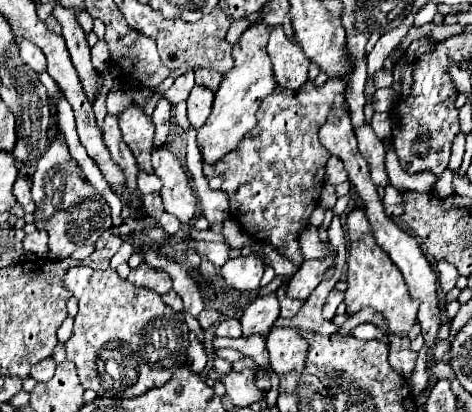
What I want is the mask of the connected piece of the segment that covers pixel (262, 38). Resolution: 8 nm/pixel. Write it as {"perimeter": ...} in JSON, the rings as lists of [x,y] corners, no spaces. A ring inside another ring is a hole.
{"perimeter":[[[259,18],[259,20],[251,22],[249,30],[245,30],[245,34],[233,46],[235,64],[229,72],[223,74],[223,82],[215,94],[213,112],[207,118],[205,126],[201,130],[197,130],[197,144],[201,146],[201,156],[209,164],[221,160],[227,152],[231,152],[241,142],[241,138],[249,130],[255,128],[255,124],[257,124],[255,112],[259,110],[259,104],[263,102],[263,98],[267,94],[271,94],[277,88],[271,60],[265,52],[267,40],[269,40],[269,30],[271,30],[271,26],[267,26]]]}

